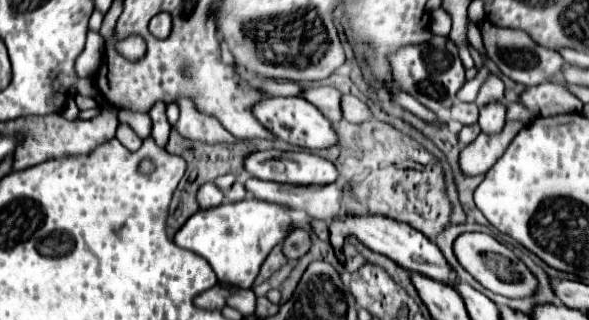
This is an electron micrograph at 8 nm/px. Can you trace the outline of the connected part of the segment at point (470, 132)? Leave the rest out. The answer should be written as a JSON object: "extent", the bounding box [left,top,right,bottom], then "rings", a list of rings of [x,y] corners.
{"extent":[459,125,481,147],"rings":[[[475,125],[475,127],[463,127],[461,133],[459,133],[459,143],[465,147],[465,145],[469,145],[471,141],[475,141],[479,133],[481,133],[481,129],[479,129],[477,125]]]}

